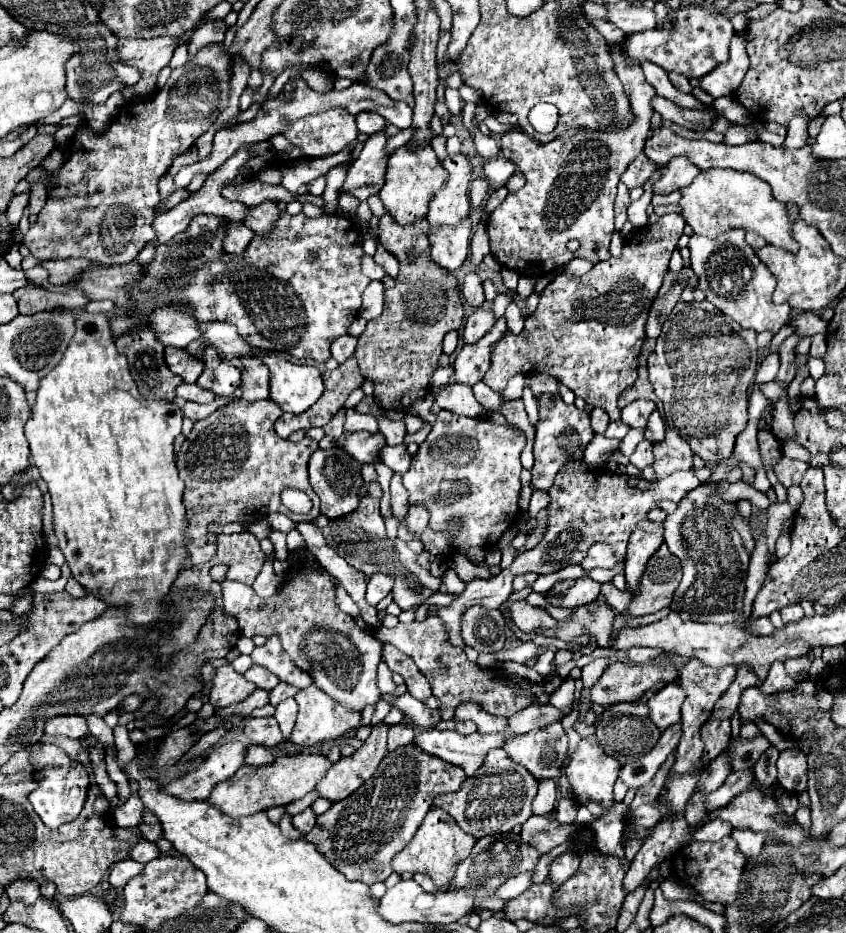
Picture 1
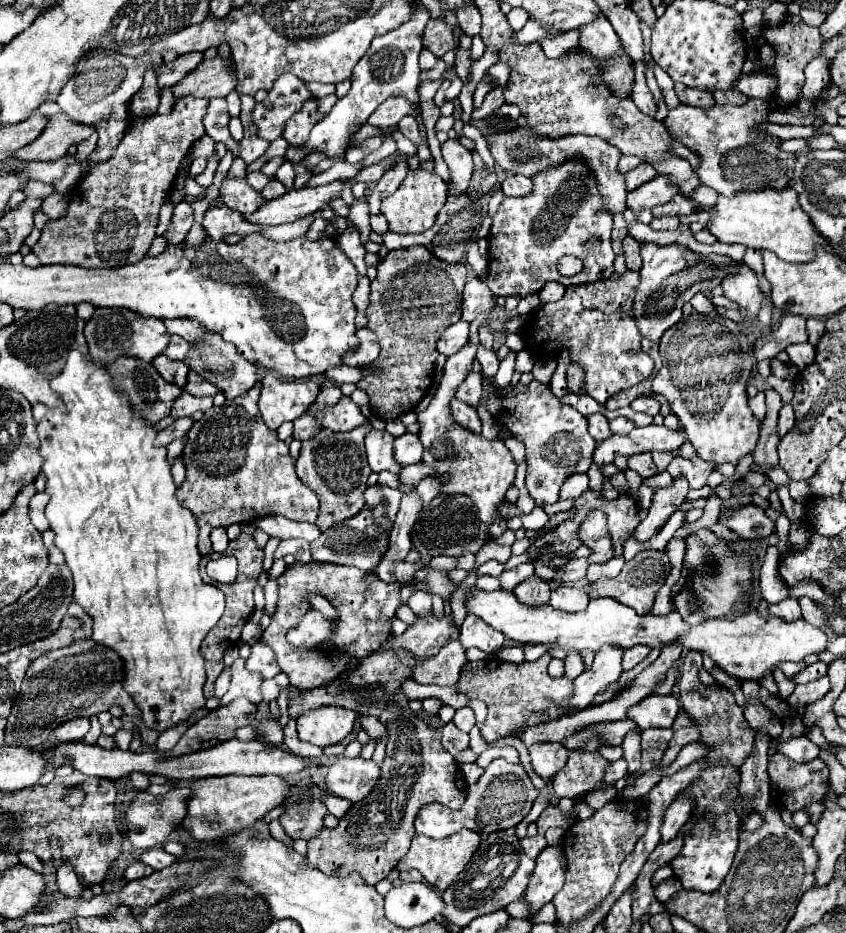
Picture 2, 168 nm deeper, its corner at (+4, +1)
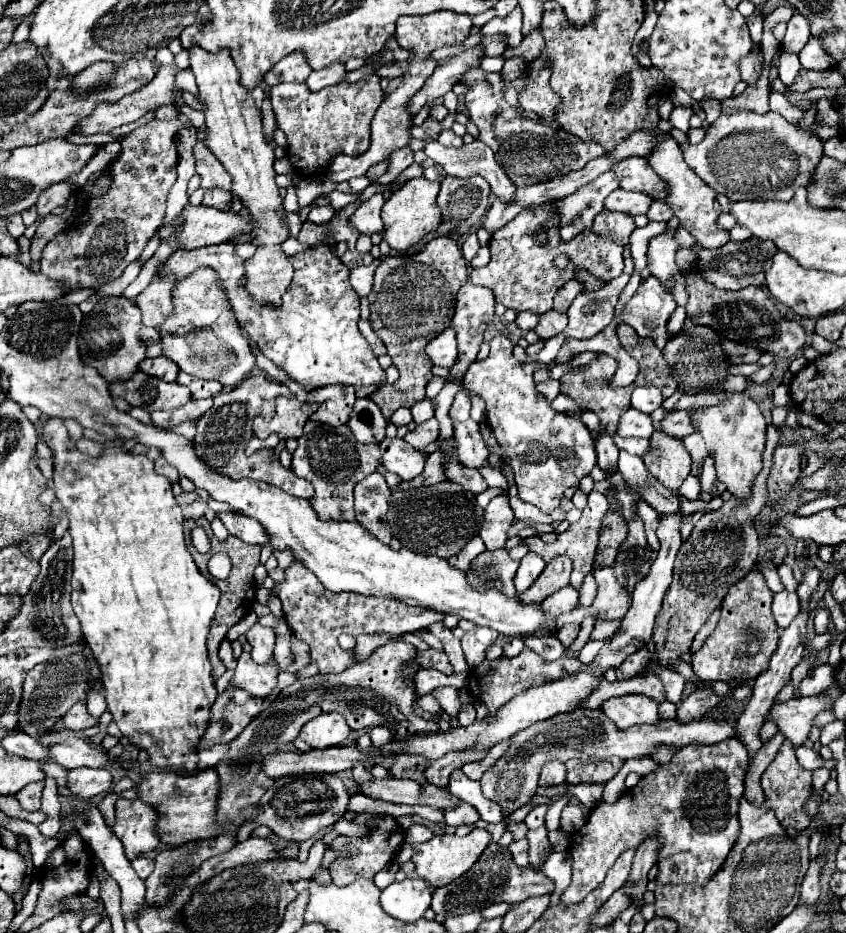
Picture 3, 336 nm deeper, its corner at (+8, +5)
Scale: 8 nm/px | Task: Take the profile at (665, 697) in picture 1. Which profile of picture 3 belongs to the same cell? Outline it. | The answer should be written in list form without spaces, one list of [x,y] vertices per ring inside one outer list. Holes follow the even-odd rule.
[[[624,694],[602,702],[600,710],[610,718],[620,730],[634,724],[654,724],[658,722],[658,704],[648,696]]]

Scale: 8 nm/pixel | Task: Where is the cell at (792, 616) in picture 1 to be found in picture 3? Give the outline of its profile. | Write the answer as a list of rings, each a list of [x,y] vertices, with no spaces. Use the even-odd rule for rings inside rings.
[[[786,590],[774,594],[772,612],[774,612],[774,618],[776,618],[778,626],[780,628],[786,628],[792,622],[792,618],[800,612],[798,594],[792,594],[792,592],[786,592]]]

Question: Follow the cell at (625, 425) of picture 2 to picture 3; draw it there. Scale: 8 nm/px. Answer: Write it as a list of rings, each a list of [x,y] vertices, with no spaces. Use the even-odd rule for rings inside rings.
[[[626,410],[622,414],[620,426],[618,426],[618,434],[622,438],[630,438],[630,436],[638,436],[638,438],[650,438],[650,434],[654,432],[652,420],[648,414],[642,414],[640,410]]]

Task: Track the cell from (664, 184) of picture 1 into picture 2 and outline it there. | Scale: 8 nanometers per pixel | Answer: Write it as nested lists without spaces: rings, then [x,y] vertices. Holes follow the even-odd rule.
[[[658,174],[650,182],[628,192],[626,204],[636,212],[640,208],[654,208],[658,204],[666,204],[676,194],[678,194],[678,186],[674,186],[674,182],[670,182],[664,174]]]

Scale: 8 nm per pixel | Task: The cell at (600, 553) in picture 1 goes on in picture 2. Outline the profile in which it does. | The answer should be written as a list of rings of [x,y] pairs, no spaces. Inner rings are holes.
[[[574,558],[574,560],[570,560],[566,566],[562,566],[558,570],[556,580],[560,580],[560,582],[578,582],[578,580],[584,580],[588,566],[590,566],[588,558]]]

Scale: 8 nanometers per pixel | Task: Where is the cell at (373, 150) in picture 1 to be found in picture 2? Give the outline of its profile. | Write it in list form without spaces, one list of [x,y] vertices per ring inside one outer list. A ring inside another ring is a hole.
[[[334,180],[326,186],[316,188],[302,188],[302,190],[290,190],[280,198],[268,200],[258,212],[246,216],[252,224],[284,224],[284,222],[296,222],[324,206],[328,206],[334,198],[342,194],[344,180]]]

